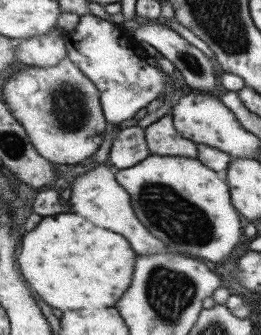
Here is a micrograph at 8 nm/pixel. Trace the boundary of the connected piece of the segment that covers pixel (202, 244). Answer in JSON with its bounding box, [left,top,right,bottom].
[117,154,244,263]

